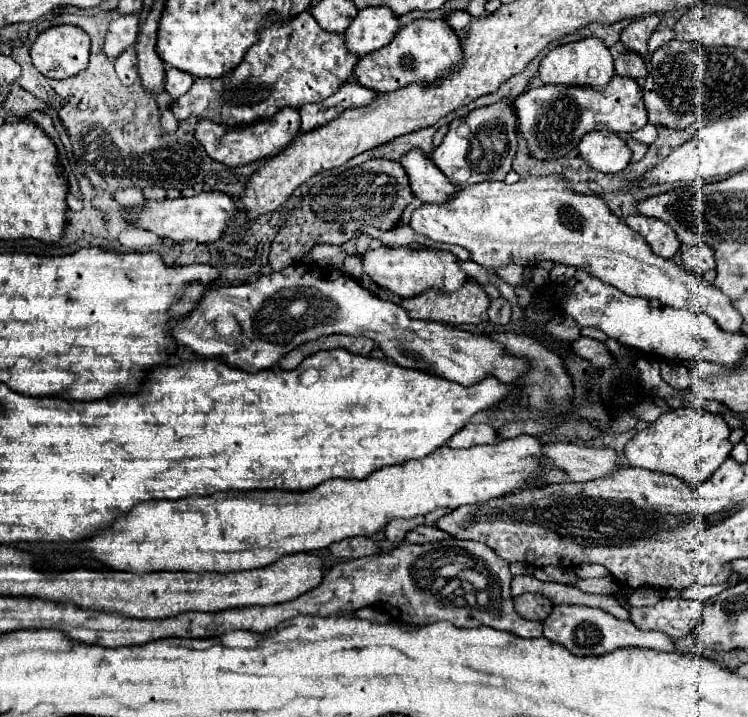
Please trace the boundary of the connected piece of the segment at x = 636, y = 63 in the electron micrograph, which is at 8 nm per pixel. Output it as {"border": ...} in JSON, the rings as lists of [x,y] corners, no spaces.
{"border":[[[622,53],[616,61],[614,61],[614,71],[616,75],[622,75],[622,77],[632,77],[632,79],[642,79],[648,75],[648,69],[642,61],[640,55],[634,55],[634,53]]]}

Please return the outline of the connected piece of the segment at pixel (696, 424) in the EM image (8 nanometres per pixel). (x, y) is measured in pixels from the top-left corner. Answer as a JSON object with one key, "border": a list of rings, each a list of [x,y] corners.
{"border":[[[674,409],[662,413],[654,423],[644,425],[624,447],[628,465],[650,469],[656,473],[674,475],[688,485],[702,483],[716,471],[732,451],[728,441],[730,427],[720,415],[712,415],[706,409]]]}

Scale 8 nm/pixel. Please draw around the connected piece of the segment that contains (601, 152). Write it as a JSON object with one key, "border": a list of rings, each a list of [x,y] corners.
{"border":[[[592,131],[584,135],[578,143],[580,157],[596,171],[602,173],[616,173],[622,171],[632,157],[628,145],[612,131]]]}

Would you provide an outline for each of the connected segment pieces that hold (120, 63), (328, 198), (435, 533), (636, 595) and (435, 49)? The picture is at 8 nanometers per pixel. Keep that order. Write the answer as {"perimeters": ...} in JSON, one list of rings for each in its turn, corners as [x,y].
{"perimeters":[[[[134,45],[128,47],[122,55],[116,57],[116,73],[124,85],[134,85],[138,77],[138,59],[136,59],[136,49]]],[[[370,159],[362,165],[346,169],[342,175],[326,175],[316,185],[312,185],[312,189],[306,193],[304,201],[292,211],[288,221],[280,227],[278,235],[274,237],[272,249],[270,249],[270,267],[274,271],[290,267],[290,265],[302,261],[312,251],[312,247],[322,245],[322,243],[328,243],[328,245],[348,243],[366,225],[372,225],[378,229],[392,229],[398,225],[402,211],[408,207],[408,203],[412,199],[414,199],[414,195],[412,195],[410,183],[408,183],[408,175],[406,175],[404,167],[400,167],[398,161]]],[[[420,525],[416,527],[414,531],[410,531],[406,535],[406,541],[410,543],[432,543],[432,541],[442,541],[442,539],[448,539],[450,535],[436,529],[436,527],[428,527],[428,525]]],[[[636,589],[628,597],[628,603],[630,603],[630,607],[644,607],[644,605],[656,605],[660,599],[662,599],[662,595],[656,589]]],[[[414,19],[404,25],[388,47],[376,49],[364,59],[358,59],[354,75],[360,85],[378,91],[392,93],[408,83],[434,83],[440,75],[452,71],[460,61],[460,39],[442,19]]]]}

